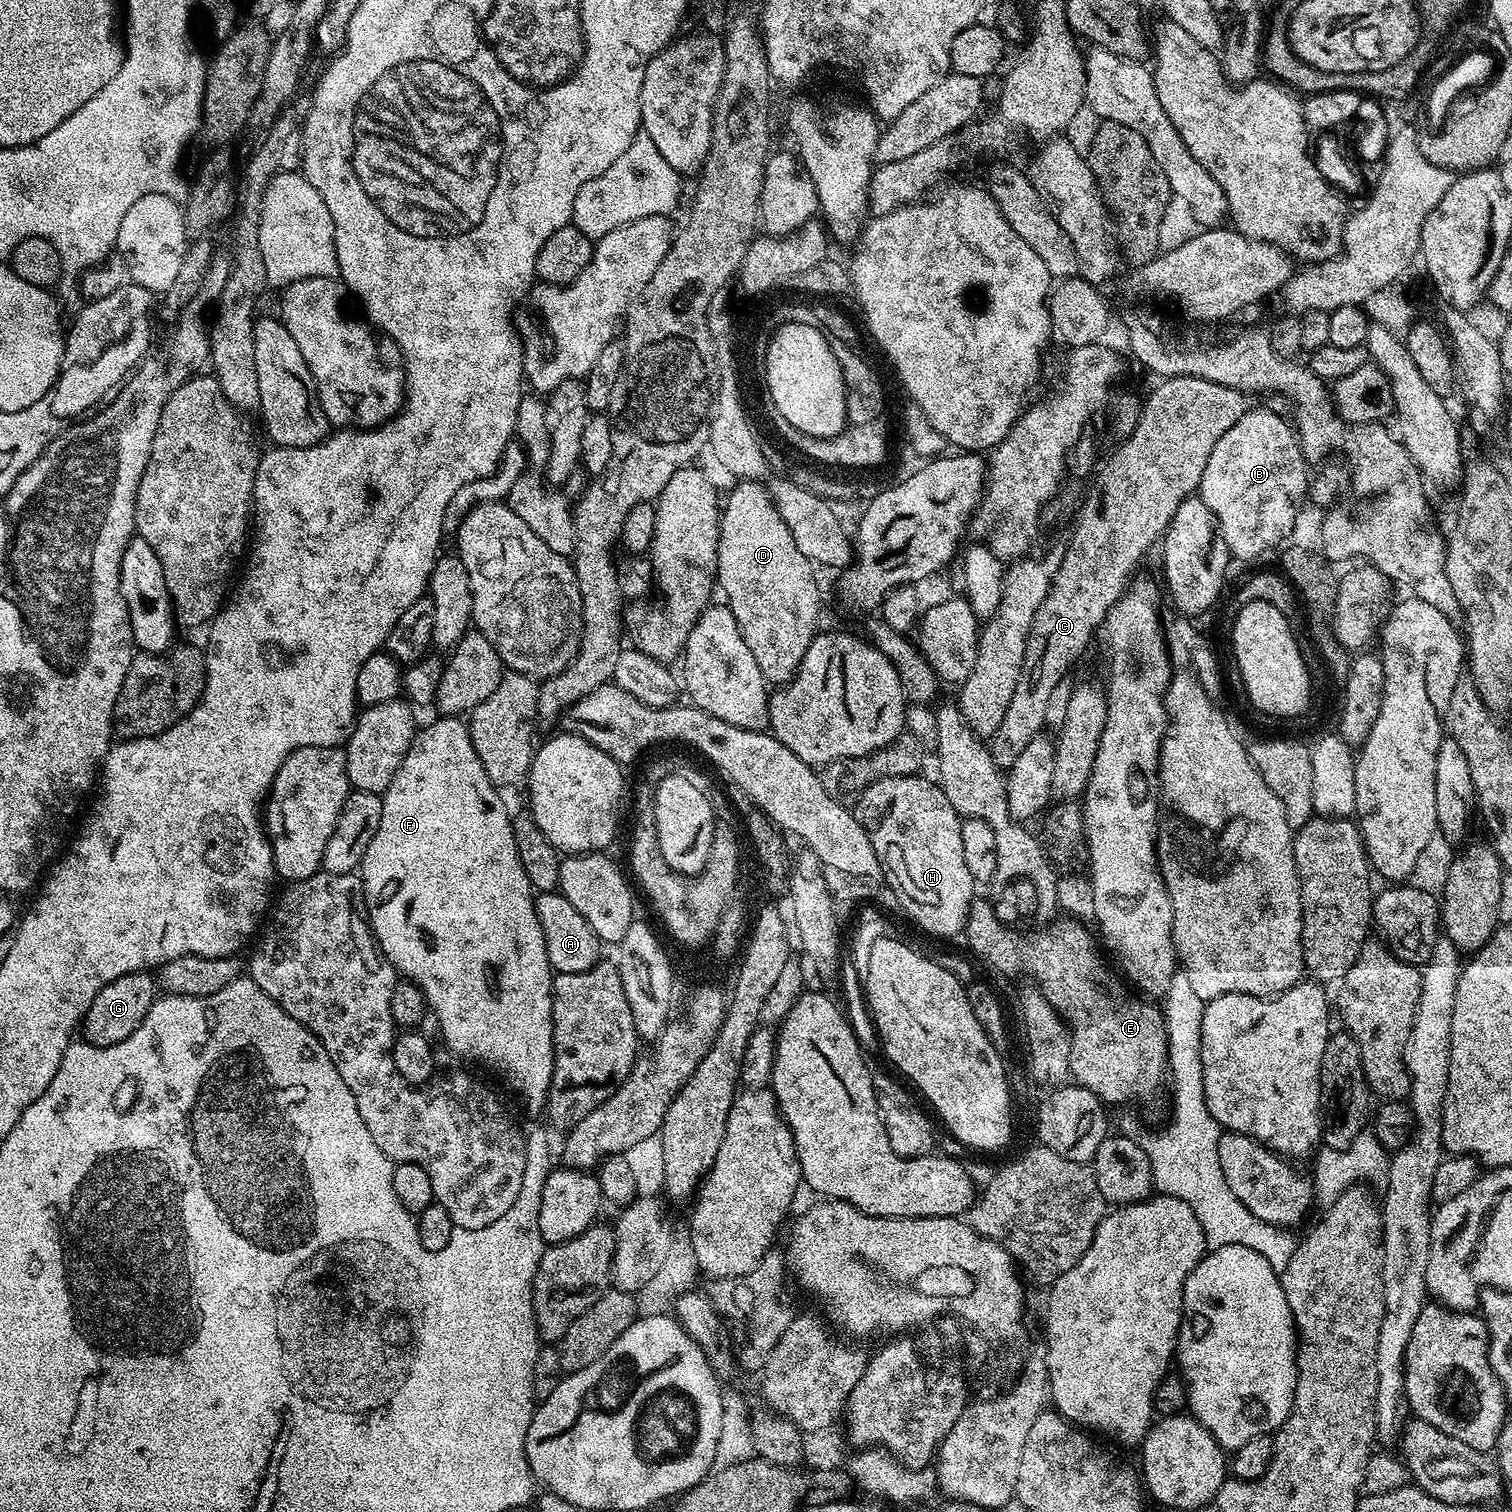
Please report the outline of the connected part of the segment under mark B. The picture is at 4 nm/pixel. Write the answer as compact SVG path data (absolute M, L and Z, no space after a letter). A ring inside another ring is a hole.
M1264 406L1246 413L1222 434L1222 438L1218 438L1218 442L1214 442L1214 451L1206 462L1198 495L1218 518L1222 538L1226 538L1226 546L1235 559L1237 556L1240 560L1252 560L1267 548L1274 547L1283 536L1290 535L1304 500L1306 504L1310 492L1310 464L1293 425L1289 421L1287 424L1284 418L1281 413L1269 412Z

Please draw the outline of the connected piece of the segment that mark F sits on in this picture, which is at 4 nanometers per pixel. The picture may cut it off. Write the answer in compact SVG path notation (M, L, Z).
M454 716L436 718L433 724L422 727L415 733L412 744L401 765L398 766L393 780L382 793L382 822L366 846L364 861L360 863L358 875L364 885L364 910L368 913L368 923L376 936L380 954L389 960L393 968L403 979L418 985L428 1003L431 1015L436 1015L436 1024L440 1027L440 1036L448 1043L452 1052L465 1056L468 1060L477 1060L488 1068L493 1068L522 1099L528 1100L532 1108L545 1107L550 1082L554 1054L552 1053L552 977L550 962L546 958L546 938L538 922L534 889L514 846L512 816L506 805L500 801L501 793L490 782L482 762L472 745L468 725L463 719Z

